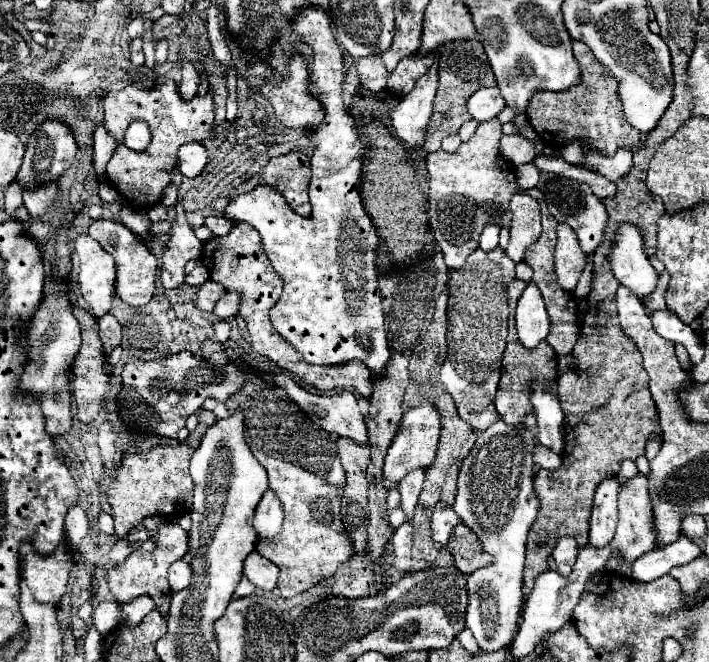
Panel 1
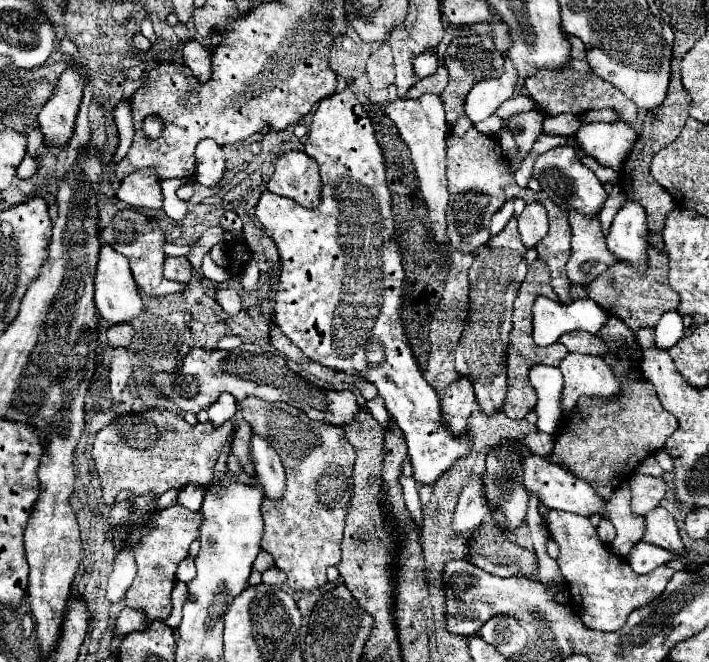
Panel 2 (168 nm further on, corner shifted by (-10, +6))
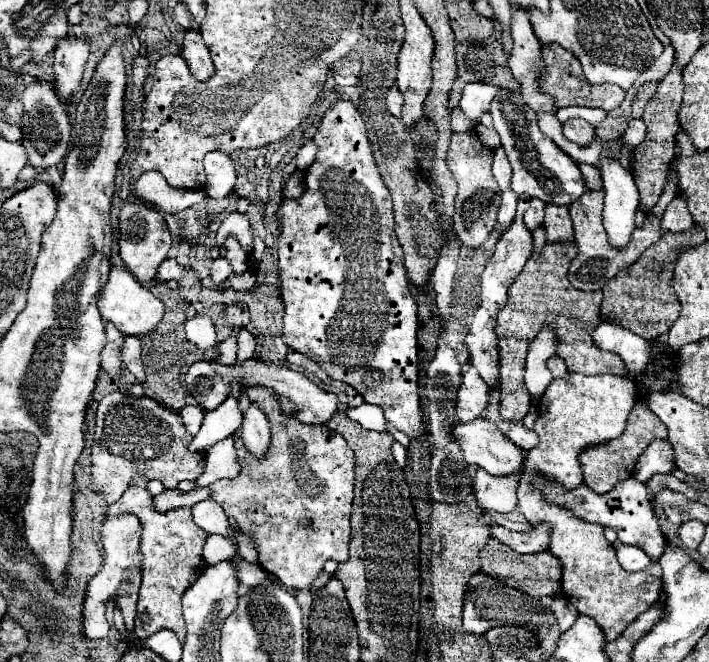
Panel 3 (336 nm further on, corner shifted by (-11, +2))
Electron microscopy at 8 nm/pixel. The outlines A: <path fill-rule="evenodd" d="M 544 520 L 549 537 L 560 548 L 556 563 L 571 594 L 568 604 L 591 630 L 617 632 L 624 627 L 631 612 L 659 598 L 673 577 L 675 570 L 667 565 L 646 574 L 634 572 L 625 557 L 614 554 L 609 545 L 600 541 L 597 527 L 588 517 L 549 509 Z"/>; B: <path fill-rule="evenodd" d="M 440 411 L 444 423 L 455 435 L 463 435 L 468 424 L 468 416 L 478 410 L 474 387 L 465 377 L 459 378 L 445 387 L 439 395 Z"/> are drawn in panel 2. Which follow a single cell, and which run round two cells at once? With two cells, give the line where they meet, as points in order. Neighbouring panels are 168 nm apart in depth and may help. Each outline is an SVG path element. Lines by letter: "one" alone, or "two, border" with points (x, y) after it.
A: one
B: one

